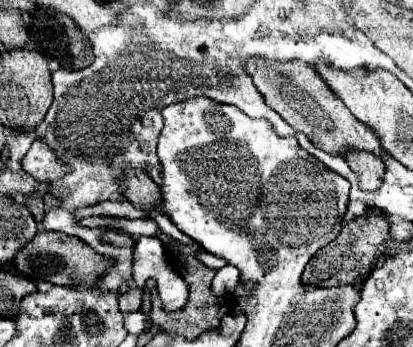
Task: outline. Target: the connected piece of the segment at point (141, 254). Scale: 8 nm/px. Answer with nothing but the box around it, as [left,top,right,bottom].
[133,236,188,312]

